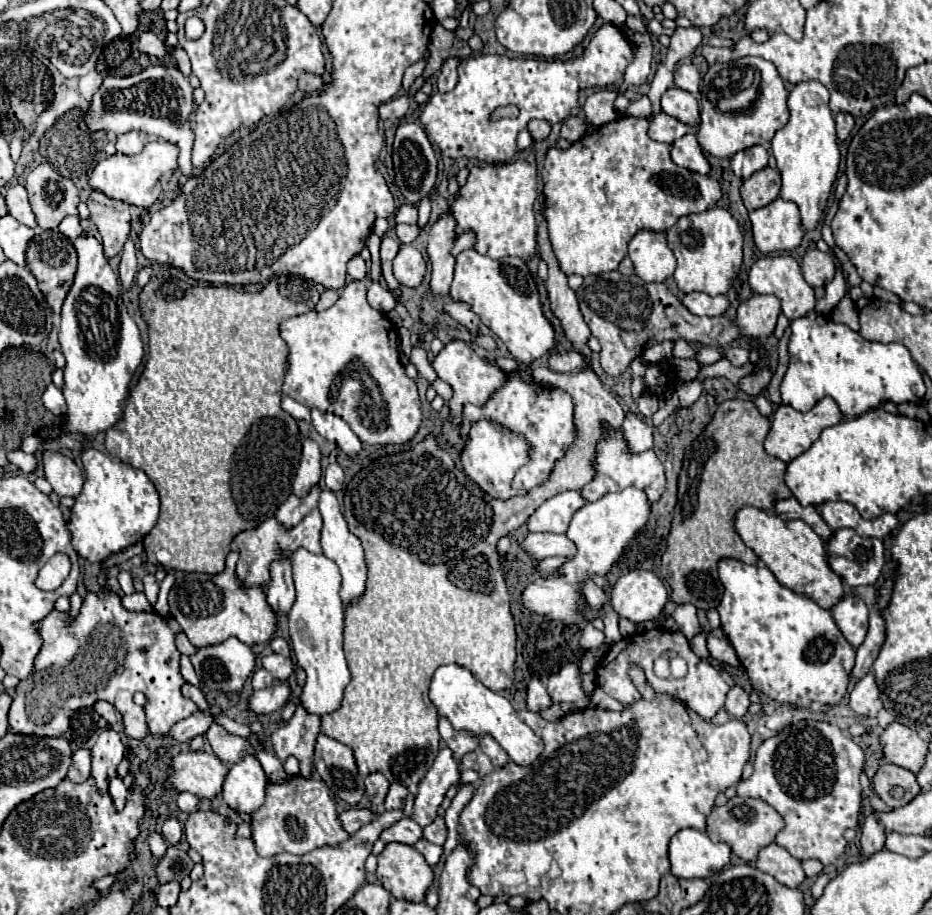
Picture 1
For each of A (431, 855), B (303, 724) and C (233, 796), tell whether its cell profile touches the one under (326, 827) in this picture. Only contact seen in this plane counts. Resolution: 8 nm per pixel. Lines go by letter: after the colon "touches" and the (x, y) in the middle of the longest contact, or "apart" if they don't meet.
A: apart
B: touches (304, 776)
C: touches (264, 799)

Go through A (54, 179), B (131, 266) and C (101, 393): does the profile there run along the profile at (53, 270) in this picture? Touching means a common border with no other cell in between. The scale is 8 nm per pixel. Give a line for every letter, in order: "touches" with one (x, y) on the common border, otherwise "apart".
A: touches (48, 228)
B: apart
C: touches (73, 277)

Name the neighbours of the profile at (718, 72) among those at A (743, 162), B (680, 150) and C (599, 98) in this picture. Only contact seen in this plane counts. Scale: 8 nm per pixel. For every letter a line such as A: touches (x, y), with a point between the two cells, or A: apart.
A: touches (746, 148)
B: touches (699, 144)
C: apart

